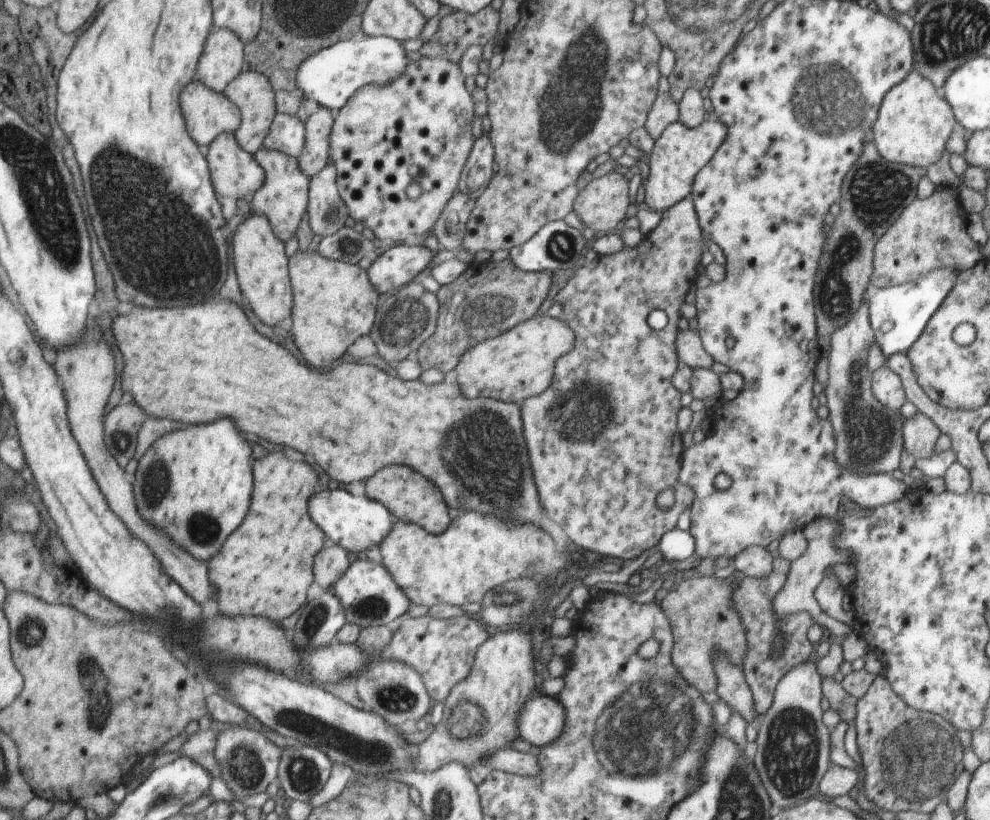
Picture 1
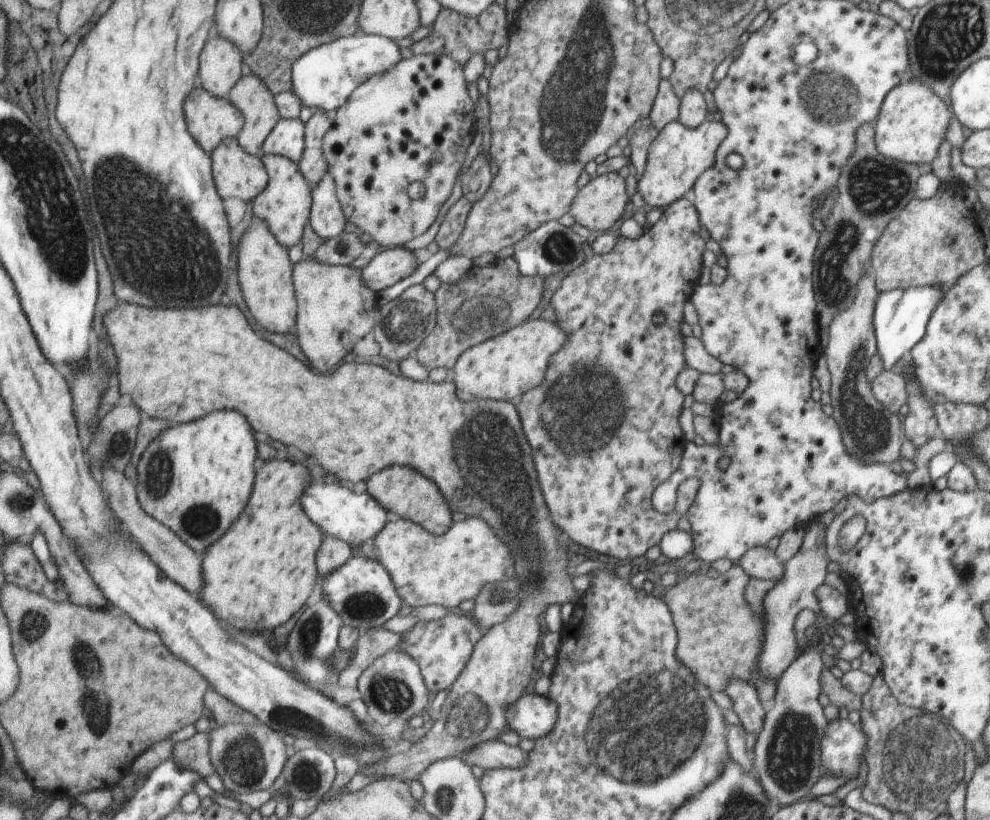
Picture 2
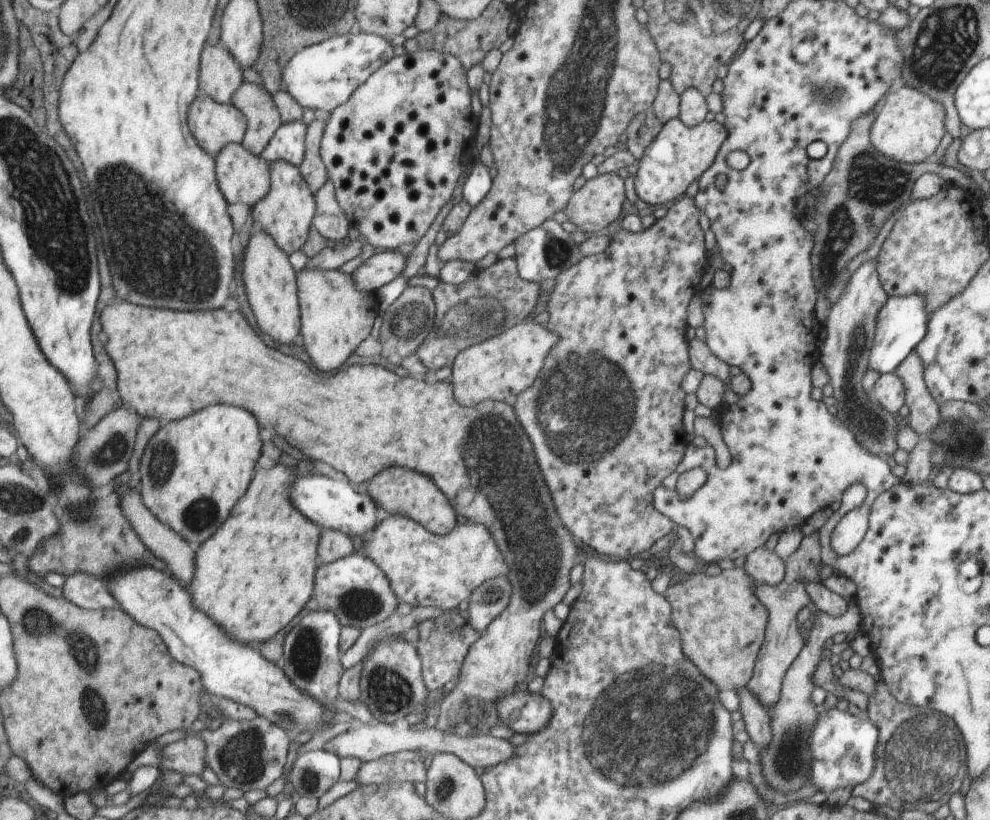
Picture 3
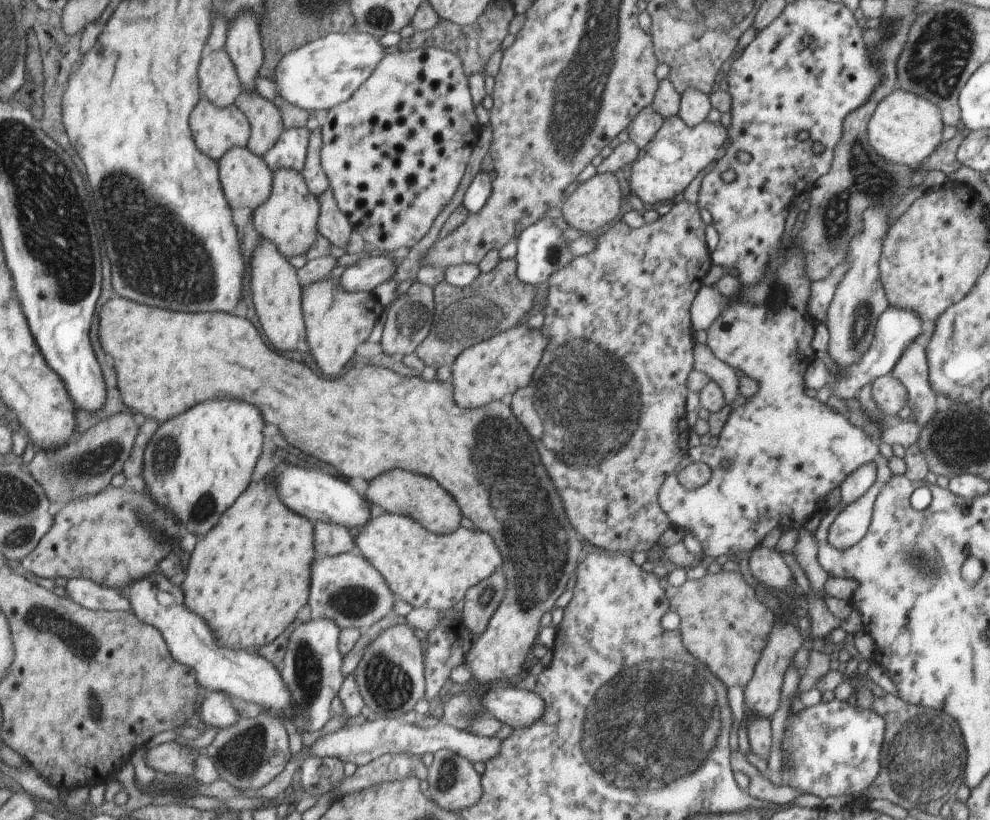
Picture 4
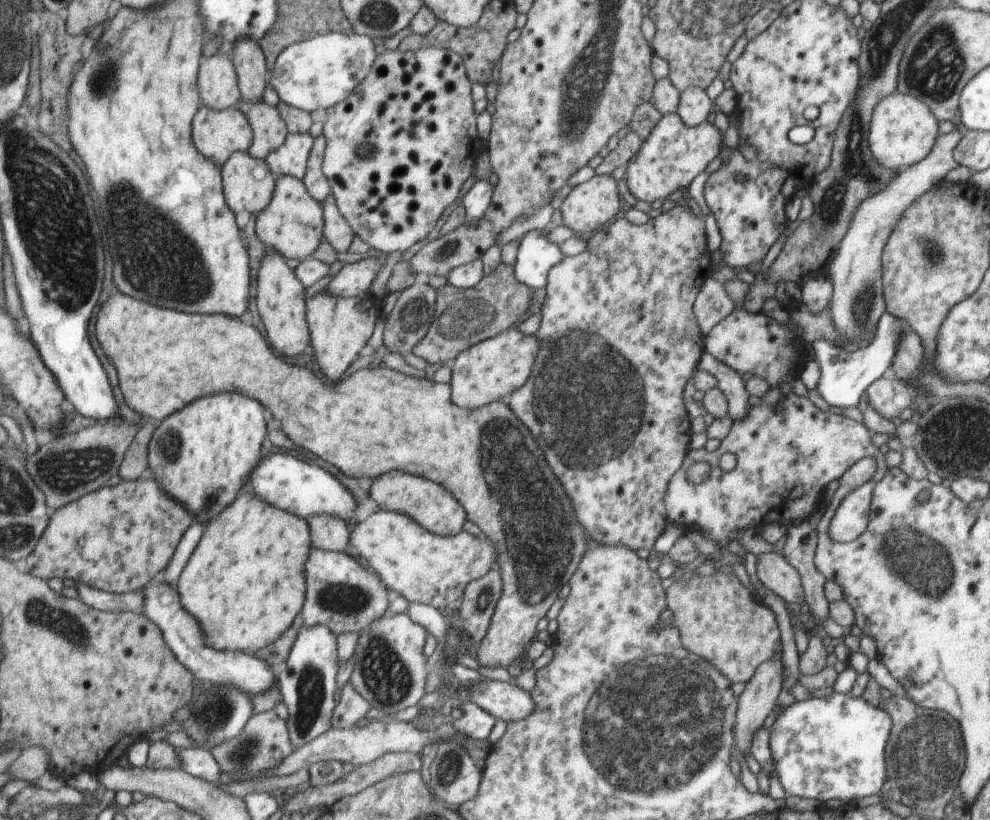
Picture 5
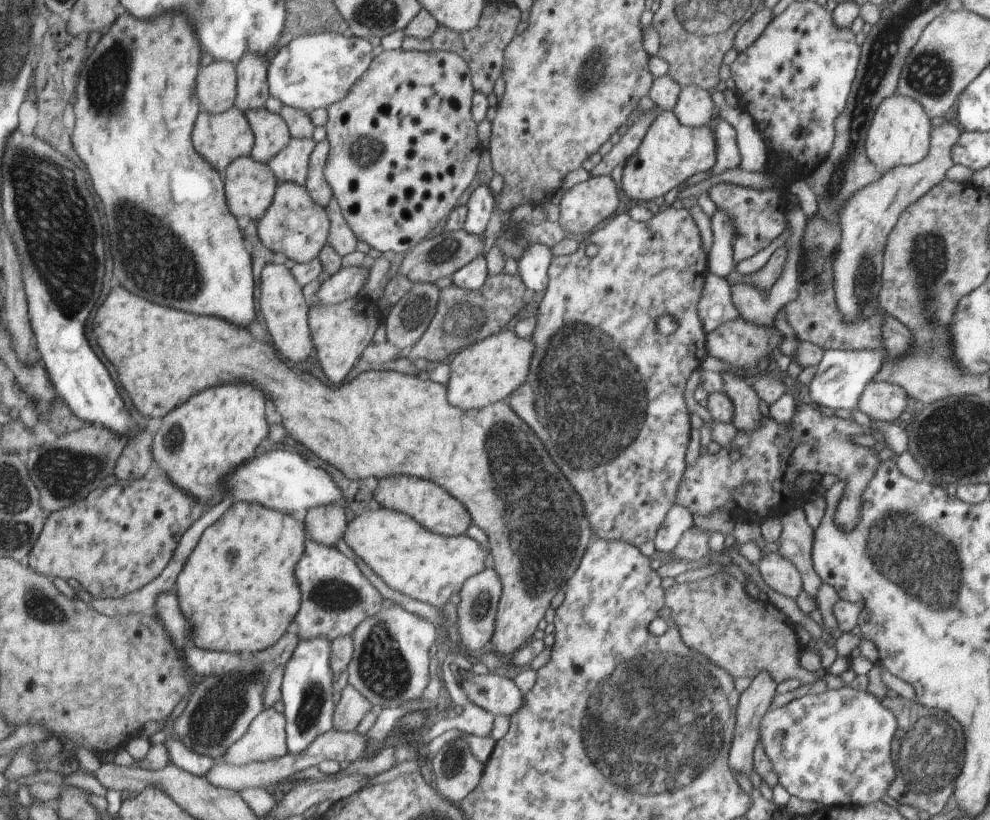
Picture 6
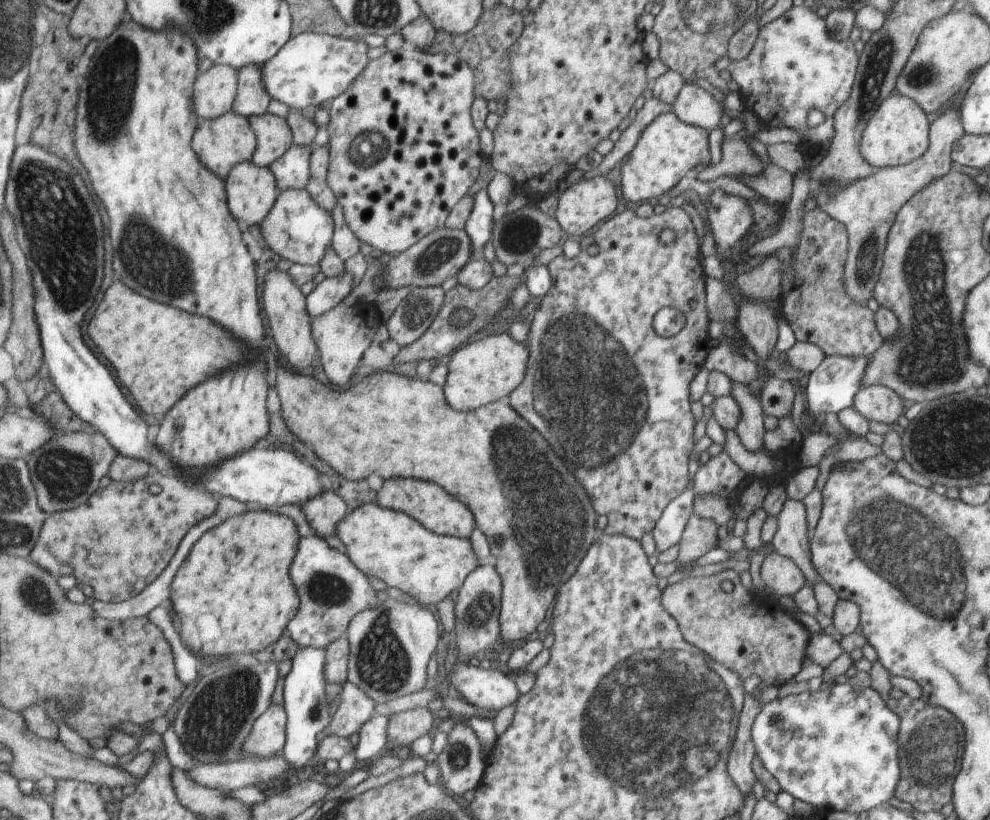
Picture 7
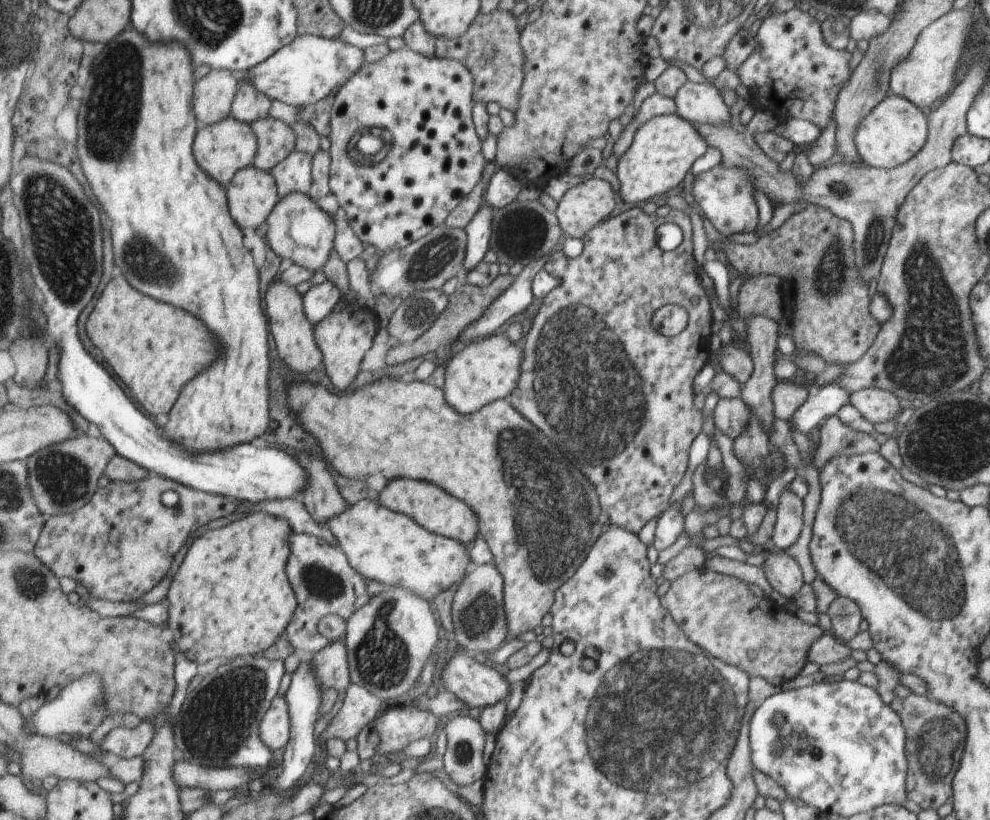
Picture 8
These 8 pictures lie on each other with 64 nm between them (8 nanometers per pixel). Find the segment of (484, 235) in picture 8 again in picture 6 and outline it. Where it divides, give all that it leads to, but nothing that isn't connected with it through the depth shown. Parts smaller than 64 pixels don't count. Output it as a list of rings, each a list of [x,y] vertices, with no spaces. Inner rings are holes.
[[[478,185],[478,188],[472,192],[466,206],[468,213],[463,229],[474,237],[482,237],[488,228],[495,206],[495,197],[489,190],[489,186]]]

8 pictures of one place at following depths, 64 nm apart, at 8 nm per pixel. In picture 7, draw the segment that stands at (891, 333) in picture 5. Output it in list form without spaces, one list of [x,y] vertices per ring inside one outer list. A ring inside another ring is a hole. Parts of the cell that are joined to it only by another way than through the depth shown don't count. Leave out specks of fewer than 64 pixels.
[[[835,355],[826,357],[825,360],[811,373],[811,381],[806,386],[808,408],[804,412],[814,421],[819,420],[822,414],[841,412],[844,408],[853,405],[854,398],[864,384],[864,374],[868,370],[867,357],[842,357]]]

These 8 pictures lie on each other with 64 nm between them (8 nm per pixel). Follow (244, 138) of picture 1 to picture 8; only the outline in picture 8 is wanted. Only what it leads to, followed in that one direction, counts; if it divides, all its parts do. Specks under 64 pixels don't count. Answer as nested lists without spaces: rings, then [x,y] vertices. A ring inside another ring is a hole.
[[[270,116],[254,122],[252,126],[261,147],[255,166],[261,170],[272,172],[297,150],[297,132],[288,122]]]

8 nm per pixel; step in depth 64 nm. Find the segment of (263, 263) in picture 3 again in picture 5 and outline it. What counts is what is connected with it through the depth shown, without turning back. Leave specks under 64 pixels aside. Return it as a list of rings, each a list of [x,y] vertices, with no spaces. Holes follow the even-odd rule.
[[[267,252],[262,260],[258,278],[258,306],[266,320],[266,328],[270,334],[270,340],[282,356],[302,356],[313,345],[313,331],[309,324],[309,302],[306,301],[306,286],[284,260],[284,256],[278,252]]]

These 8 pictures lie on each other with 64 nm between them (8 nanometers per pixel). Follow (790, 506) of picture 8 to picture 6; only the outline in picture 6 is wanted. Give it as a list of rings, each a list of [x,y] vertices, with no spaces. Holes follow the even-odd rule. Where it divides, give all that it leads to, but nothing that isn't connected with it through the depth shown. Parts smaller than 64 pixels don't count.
[[[794,507],[781,518],[781,534],[778,540],[778,553],[800,572],[803,590],[815,600],[817,591],[823,584],[814,571],[811,553],[813,552],[814,530],[808,525],[802,507]]]

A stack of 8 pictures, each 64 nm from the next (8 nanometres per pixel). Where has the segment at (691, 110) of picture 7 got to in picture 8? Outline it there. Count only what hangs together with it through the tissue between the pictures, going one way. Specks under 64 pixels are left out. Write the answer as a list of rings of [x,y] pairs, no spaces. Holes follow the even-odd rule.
[[[687,81],[674,98],[676,114],[695,124],[722,124],[730,121],[730,112],[711,81]]]

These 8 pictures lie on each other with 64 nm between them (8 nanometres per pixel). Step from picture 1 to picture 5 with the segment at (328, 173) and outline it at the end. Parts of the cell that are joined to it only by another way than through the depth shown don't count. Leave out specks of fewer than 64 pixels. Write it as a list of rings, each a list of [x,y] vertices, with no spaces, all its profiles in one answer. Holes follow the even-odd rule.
[[[334,194],[325,201],[324,206],[327,221],[325,240],[329,241],[338,253],[348,253],[354,246],[354,228],[342,213]]]

